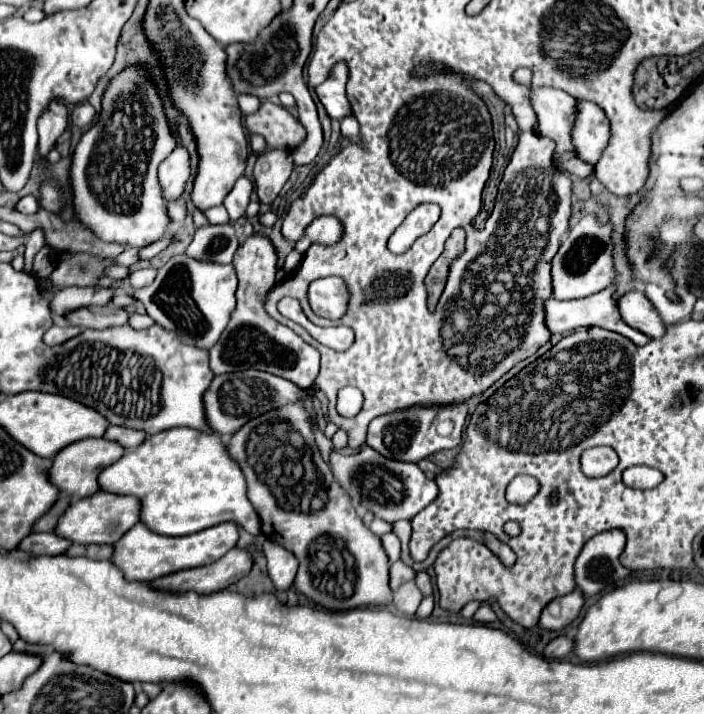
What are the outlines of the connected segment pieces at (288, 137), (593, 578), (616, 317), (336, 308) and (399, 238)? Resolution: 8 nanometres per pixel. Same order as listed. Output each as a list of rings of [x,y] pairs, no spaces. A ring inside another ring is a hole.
[[[264,100],[254,114],[244,118],[248,134],[260,134],[270,150],[294,150],[304,142],[306,130],[284,106]]]
[[[620,528],[600,532],[584,544],[574,564],[574,580],[584,598],[606,590],[612,582],[630,574],[618,560],[624,544],[626,534]]]
[[[606,288],[594,296],[588,296],[588,298],[580,298],[580,300],[568,300],[568,302],[558,302],[558,300],[546,300],[544,302],[544,322],[546,322],[546,328],[552,332],[552,334],[564,334],[568,330],[576,330],[576,328],[582,328],[582,326],[602,326],[606,330],[612,330],[612,332],[618,332],[626,338],[630,338],[634,344],[638,346],[644,346],[650,342],[650,336],[630,328],[624,320],[620,320],[620,314],[618,314],[618,308],[616,308],[616,300],[612,298],[612,292],[614,288]]]
[[[336,276],[314,280],[308,286],[308,302],[318,316],[328,319],[341,318],[348,304],[346,284]]]
[[[418,204],[406,220],[394,230],[394,234],[388,240],[388,250],[392,254],[404,254],[416,238],[424,236],[440,218],[438,204]]]

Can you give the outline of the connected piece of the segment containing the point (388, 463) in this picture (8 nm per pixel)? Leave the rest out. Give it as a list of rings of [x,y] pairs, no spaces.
[[[362,446],[362,450],[352,456],[344,456],[332,450],[330,466],[338,484],[356,504],[366,506],[376,518],[390,524],[398,520],[412,520],[422,508],[426,508],[438,496],[436,482],[428,480],[416,464],[384,458],[370,446]]]

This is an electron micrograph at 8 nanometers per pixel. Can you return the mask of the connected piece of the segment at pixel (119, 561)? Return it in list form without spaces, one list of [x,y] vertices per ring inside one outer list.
[[[222,522],[212,528],[188,534],[188,536],[160,536],[150,532],[144,524],[132,526],[116,544],[112,552],[112,562],[122,570],[126,580],[136,582],[152,582],[160,576],[194,568],[194,566],[206,566],[218,558],[222,558],[230,548],[234,548],[238,540],[238,530],[234,522]]]

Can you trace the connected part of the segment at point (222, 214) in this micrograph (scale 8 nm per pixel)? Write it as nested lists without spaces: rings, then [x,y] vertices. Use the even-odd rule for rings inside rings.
[[[214,206],[214,208],[206,210],[204,216],[208,218],[210,224],[226,224],[228,222],[228,214],[226,214],[224,206]]]

